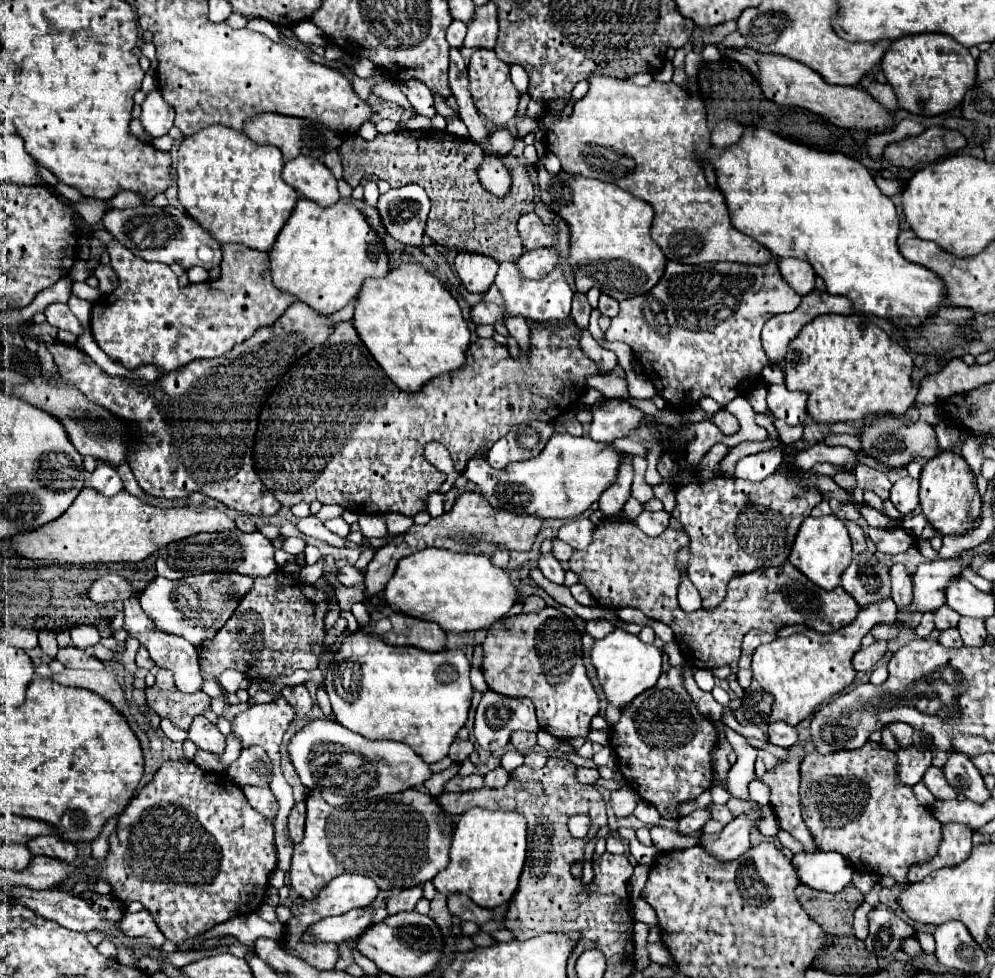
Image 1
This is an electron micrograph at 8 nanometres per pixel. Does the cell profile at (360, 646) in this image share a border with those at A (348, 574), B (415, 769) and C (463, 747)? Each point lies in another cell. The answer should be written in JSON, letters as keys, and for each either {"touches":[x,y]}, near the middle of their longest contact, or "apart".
{"A":"apart","B":{"touches":[382,739]},"C":{"touches":[450,746]}}

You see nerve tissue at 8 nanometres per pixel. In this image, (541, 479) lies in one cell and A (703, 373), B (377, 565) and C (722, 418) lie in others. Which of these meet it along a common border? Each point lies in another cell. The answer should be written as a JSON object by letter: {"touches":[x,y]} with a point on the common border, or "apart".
{"A":"apart","B":{"touches":[509,510]},"C":"apart"}

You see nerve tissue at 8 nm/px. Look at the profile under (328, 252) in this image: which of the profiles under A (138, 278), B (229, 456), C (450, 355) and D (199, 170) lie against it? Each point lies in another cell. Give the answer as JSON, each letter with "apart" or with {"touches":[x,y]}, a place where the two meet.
{"A":{"touches":[274,284]},"B":{"touches":[312,308]},"C":{"touches":[369,278]},"D":{"touches":[284,224]}}

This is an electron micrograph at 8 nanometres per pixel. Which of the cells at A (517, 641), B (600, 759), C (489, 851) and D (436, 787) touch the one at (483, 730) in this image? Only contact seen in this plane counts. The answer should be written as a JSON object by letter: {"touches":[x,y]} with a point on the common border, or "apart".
{"A":{"touches":[520,697]},"B":"apart","C":"apart","D":"apart"}

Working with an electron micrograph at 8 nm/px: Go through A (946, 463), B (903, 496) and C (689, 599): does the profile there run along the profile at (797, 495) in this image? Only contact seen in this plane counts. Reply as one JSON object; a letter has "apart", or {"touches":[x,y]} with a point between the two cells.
{"A":"apart","B":"apart","C":{"touches":[695,587]}}

